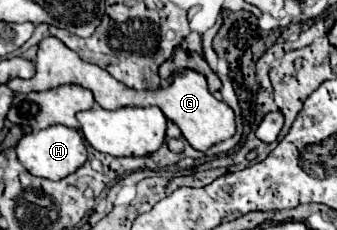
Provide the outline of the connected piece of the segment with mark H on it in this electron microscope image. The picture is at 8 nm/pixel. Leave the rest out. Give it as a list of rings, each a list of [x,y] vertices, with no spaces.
[[[52,125],[48,129],[32,131],[32,133],[24,135],[16,145],[16,153],[18,153],[20,163],[32,175],[44,177],[44,179],[50,179],[50,181],[60,181],[60,179],[72,175],[88,159],[86,157],[86,143],[84,143],[80,131],[64,127],[64,125]]]

